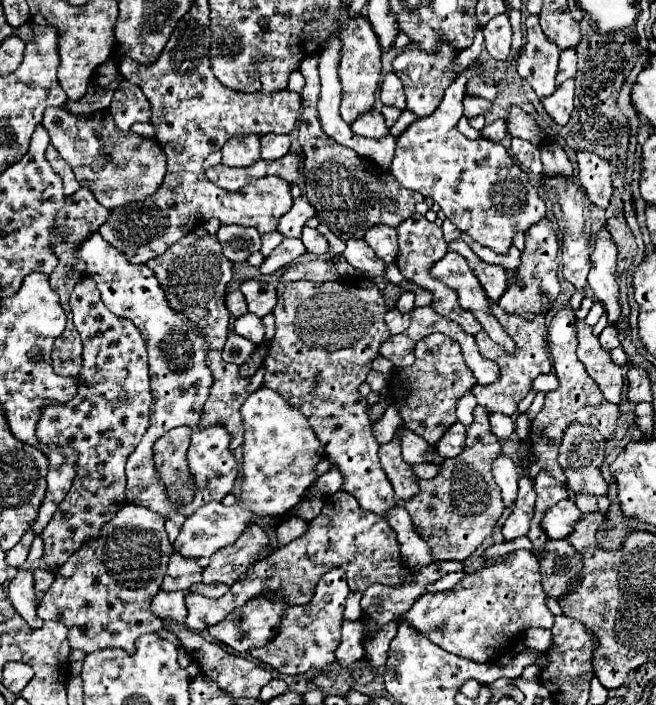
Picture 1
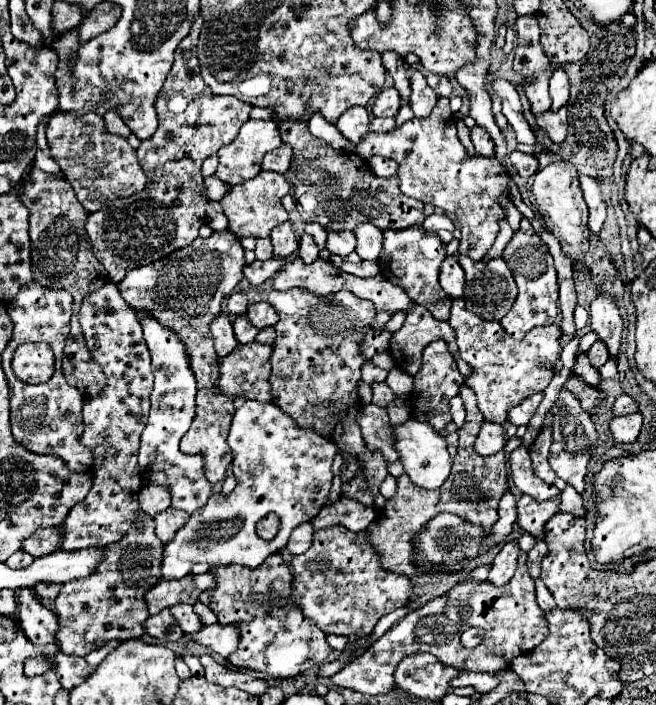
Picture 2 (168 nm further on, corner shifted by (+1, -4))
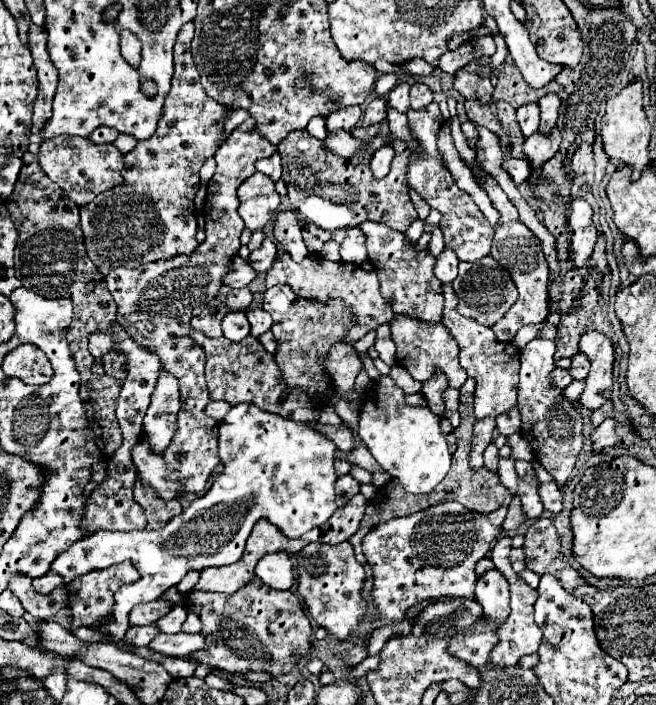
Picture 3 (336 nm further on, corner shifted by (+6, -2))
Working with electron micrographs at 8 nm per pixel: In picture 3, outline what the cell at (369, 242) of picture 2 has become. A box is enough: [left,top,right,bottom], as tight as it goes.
[341,228,367,264]

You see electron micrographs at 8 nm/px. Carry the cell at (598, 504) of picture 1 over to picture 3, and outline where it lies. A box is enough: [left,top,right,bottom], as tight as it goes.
[539,482,563,514]

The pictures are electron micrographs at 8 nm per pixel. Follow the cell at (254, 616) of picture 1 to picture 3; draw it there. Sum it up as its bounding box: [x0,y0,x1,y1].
[149,632,205,658]

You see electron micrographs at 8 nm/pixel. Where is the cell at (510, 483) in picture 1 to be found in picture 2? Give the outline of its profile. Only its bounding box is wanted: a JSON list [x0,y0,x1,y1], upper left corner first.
[414,490,518,570]

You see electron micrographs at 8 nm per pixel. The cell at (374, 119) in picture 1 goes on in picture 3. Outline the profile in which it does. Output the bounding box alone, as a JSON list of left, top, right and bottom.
[325,106,361,132]

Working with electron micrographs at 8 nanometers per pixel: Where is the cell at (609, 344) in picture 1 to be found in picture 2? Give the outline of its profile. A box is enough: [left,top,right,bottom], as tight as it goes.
[588,342,608,368]

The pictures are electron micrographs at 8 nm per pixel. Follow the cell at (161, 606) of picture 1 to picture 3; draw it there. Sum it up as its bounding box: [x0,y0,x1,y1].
[123,624,159,646]

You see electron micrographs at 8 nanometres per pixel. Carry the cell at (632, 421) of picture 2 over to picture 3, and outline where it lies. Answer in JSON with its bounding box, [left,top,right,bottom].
[591,420,617,454]

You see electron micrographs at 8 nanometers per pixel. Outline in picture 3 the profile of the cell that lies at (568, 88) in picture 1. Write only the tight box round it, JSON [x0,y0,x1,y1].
[523,128,561,176]

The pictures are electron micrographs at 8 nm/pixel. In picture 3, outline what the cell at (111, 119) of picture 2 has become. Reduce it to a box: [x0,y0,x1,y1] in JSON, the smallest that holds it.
[89,128,119,144]

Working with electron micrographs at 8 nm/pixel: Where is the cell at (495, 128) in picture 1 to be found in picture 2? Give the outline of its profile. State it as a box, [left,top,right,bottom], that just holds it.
[464,116,494,156]

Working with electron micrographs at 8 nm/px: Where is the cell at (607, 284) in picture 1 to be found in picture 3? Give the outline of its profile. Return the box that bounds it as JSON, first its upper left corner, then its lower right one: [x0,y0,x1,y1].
[577,330,615,410]

